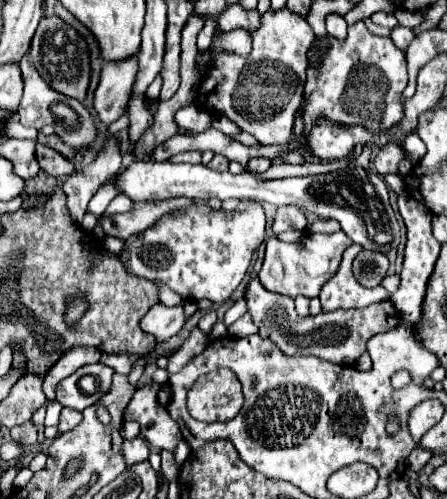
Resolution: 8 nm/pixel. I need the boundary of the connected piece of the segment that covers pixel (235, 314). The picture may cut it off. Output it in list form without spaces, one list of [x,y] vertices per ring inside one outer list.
[[[241,298],[225,313],[223,322],[227,327],[229,327],[246,312],[247,305],[245,299]]]

